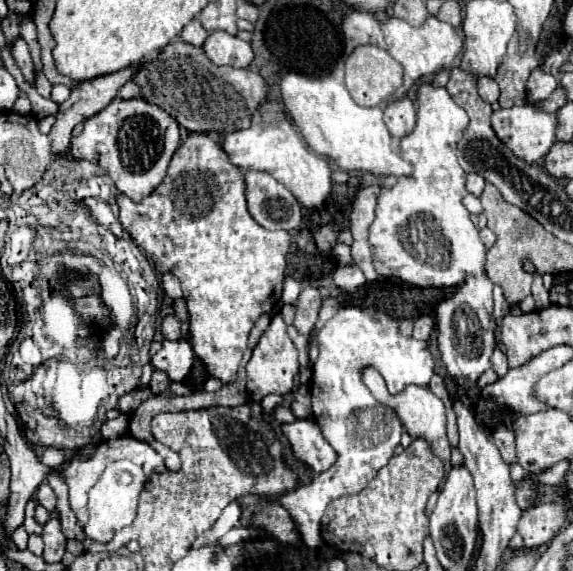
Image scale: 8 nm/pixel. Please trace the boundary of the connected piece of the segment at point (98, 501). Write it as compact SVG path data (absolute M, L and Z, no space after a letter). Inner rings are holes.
M118 460L106 466L104 474L98 478L98 482L90 490L90 520L84 526L84 532L88 538L96 542L110 542L112 536L132 524L136 518L136 508L138 508L138 496L146 484L146 476L140 466L132 464L130 460Z

